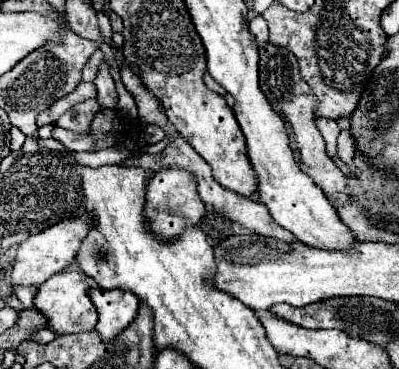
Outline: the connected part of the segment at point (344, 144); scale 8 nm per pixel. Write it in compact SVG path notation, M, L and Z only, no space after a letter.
M341 130L337 139L338 155L341 160L348 165L353 174L358 172L358 169L353 164L354 156L354 140L349 130Z

